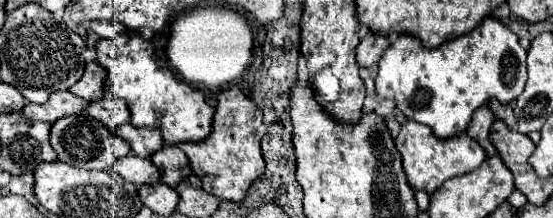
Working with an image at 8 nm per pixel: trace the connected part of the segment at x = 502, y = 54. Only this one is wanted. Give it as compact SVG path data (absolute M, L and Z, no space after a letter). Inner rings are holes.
M487 16L485 22L479 24L473 32L453 38L447 44L441 44L439 48L425 48L419 38L413 38L409 34L395 36L387 46L385 54L381 56L375 86L377 86L377 94L383 98L395 100L397 108L409 120L431 126L437 138L453 138L465 132L467 124L471 122L471 114L479 106L483 106L487 100L497 98L499 102L507 104L523 92L527 82L525 58L527 58L527 52L519 46L517 34L501 20Z

